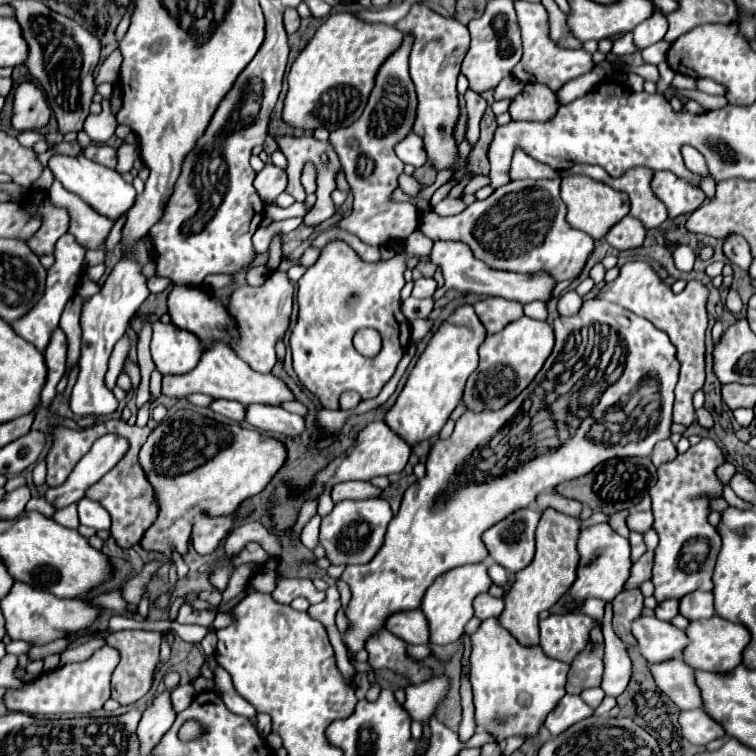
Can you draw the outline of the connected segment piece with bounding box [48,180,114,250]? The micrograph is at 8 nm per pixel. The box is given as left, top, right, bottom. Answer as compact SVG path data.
M54 180L52 190L48 190L50 200L56 206L62 206L70 212L70 234L86 248L86 250L98 250L110 236L110 230L114 226L114 220L108 220L106 216L100 216L96 210L88 208L76 194L64 190L64 186Z

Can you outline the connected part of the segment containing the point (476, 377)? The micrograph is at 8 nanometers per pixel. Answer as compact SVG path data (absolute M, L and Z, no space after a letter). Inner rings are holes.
M522 316L520 320L500 330L498 334L488 336L478 350L480 364L470 374L462 394L462 404L466 406L466 410L484 412L488 408L490 410L504 408L504 404L512 402L522 390L528 388L528 384L544 366L552 348L554 348L552 326L548 326L548 322L532 320L528 316Z

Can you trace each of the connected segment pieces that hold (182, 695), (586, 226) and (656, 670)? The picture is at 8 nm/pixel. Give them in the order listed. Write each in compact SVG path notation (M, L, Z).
M179 684L176 688L171 692L171 700L172 704L174 704L174 710L176 713L182 712L184 708L188 708L188 704L192 702L192 698L194 698L194 688L192 688L192 684Z
M582 174L562 176L560 190L562 190L562 200L564 200L566 208L568 208L568 214L566 214L568 224L572 228L576 228L576 230L582 230L582 232L590 234L596 240L604 238L604 234L618 220L622 220L628 214L628 196L624 192L616 192L610 186L606 186L602 182L596 182L596 180L588 178L588 176L582 176Z
M674 658L662 664L652 664L652 676L658 688L680 708L692 710L702 708L700 688L696 688L696 670L688 668L682 658Z

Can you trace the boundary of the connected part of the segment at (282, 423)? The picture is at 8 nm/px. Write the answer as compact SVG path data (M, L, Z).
M252 404L246 408L248 420L254 428L264 432L280 432L284 436L300 436L306 428L306 422L302 416L292 414L280 406L264 406L264 404Z

